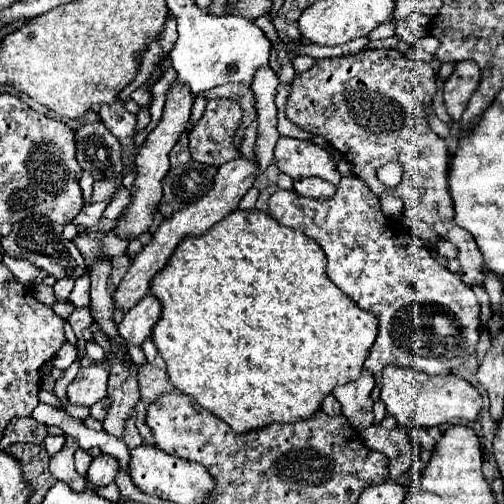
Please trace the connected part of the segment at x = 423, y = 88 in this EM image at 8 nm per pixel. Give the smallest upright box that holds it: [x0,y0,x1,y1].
[286,49,484,287]

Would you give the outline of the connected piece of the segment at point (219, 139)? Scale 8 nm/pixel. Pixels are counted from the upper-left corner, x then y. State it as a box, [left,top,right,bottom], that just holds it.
[188,99,242,165]

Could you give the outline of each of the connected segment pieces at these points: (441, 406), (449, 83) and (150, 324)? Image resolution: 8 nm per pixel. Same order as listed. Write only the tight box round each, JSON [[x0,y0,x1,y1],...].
[[380,365,484,429],[444,61,480,121],[118,295,162,345]]

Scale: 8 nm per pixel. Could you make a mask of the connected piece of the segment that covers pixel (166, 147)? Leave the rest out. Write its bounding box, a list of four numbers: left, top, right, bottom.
[116,83,196,239]

